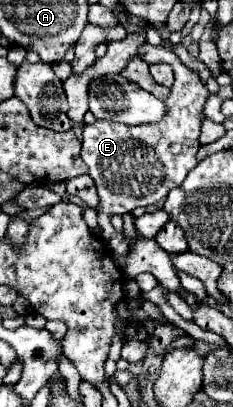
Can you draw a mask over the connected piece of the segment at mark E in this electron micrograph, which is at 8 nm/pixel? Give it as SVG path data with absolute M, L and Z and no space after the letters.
M143 43L137 51L149 65L165 62L173 67L175 81L171 88L171 95L167 97L167 111L165 117L157 123L145 125L123 125L115 121L97 119L91 125L83 125L83 149L81 157L89 167L89 175L95 181L99 191L101 205L99 225L103 229L101 237L105 239L107 247L117 255L127 255L127 239L111 229L109 217L113 213L131 213L135 207L147 207L159 203L167 193L179 187L185 175L197 165L197 151L199 151L199 133L203 121L203 105L209 97L207 87L199 81L199 77L181 63L178 56L167 47L155 47Z

